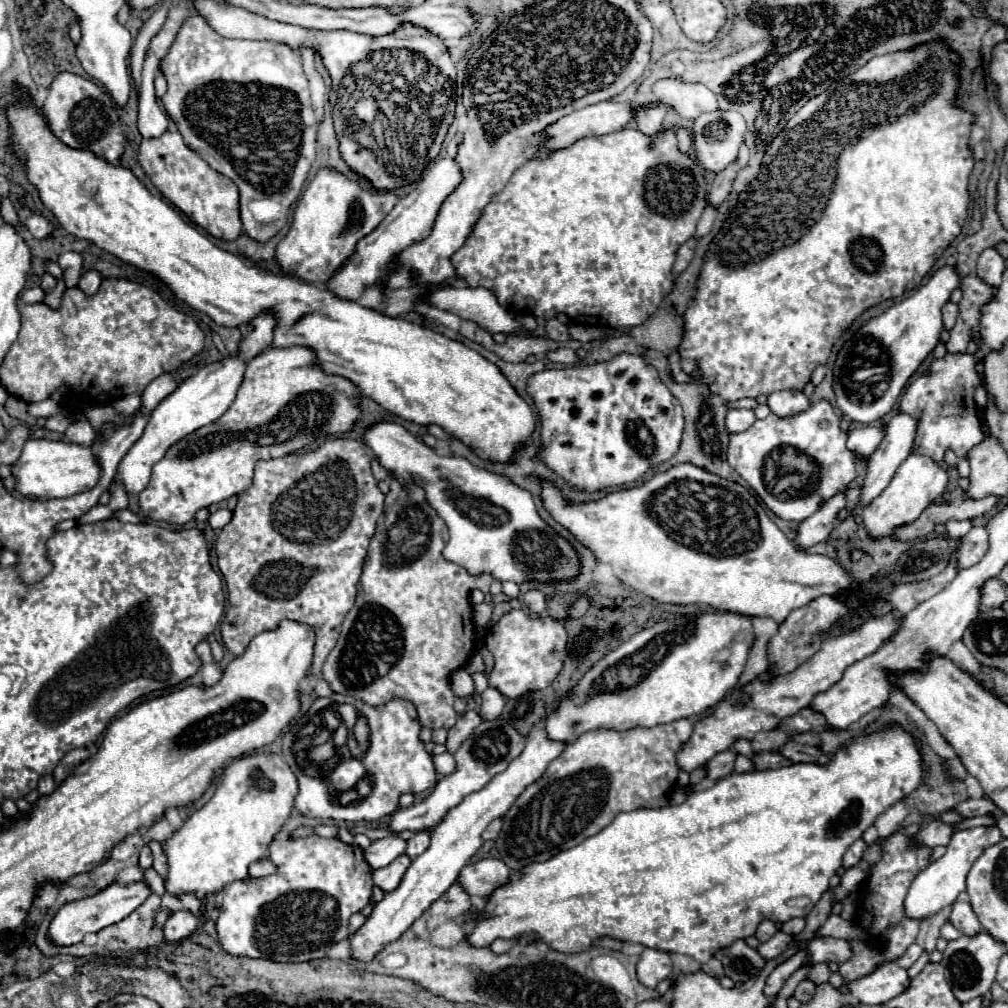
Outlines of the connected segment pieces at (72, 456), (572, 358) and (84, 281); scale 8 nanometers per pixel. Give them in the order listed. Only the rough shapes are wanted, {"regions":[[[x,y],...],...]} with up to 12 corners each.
{"regions":[[[29,439],[11,465],[25,497],[67,497],[95,485],[85,445]],[[567,347],[547,351],[545,357],[553,363],[575,365],[579,357]],[[87,271],[79,279],[79,287],[85,295],[95,295],[101,285],[97,271]]]}

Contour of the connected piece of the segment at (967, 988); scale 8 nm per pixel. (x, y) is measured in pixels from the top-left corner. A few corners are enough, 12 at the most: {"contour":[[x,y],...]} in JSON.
{"contour":[[991,935],[959,937],[943,951],[959,1003],[983,997],[1007,953]]}

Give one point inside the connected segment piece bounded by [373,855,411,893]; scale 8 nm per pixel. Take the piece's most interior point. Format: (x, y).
(387, 878)

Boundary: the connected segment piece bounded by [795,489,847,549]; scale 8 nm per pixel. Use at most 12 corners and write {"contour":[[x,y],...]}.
{"contour":[[845,489],[827,499],[797,531],[807,549],[825,541],[847,507]]}

